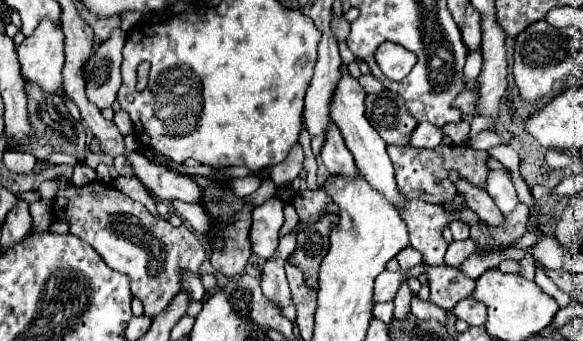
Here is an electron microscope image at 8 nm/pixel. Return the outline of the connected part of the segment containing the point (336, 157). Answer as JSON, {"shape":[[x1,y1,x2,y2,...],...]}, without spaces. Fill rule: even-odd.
{"shape":[[331,124,327,130,327,142,321,150,321,160,331,176,343,176,347,182,351,182,357,176,357,166,353,162,353,156,347,150,343,136,335,124]]}

